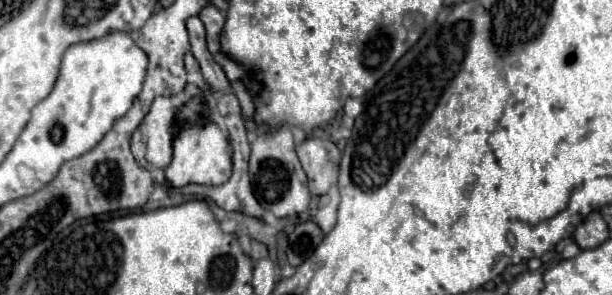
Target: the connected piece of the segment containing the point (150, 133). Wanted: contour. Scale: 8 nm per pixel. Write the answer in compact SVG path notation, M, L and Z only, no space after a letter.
M187 85L185 91L181 95L173 95L173 97L155 97L149 113L145 115L145 119L141 121L141 125L137 127L137 131L133 133L131 137L131 151L135 155L135 161L147 169L147 171L153 171L153 169L165 169L167 163L171 163L171 143L173 143L173 137L177 133L177 121L175 119L175 112L183 103L187 103L191 97L199 95L201 89L195 87L195 85Z

